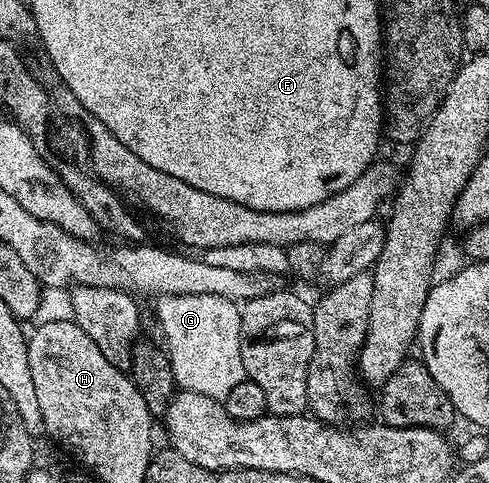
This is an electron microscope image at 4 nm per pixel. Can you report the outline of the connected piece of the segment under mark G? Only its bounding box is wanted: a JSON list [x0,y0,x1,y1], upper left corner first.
[155,292,245,400]

